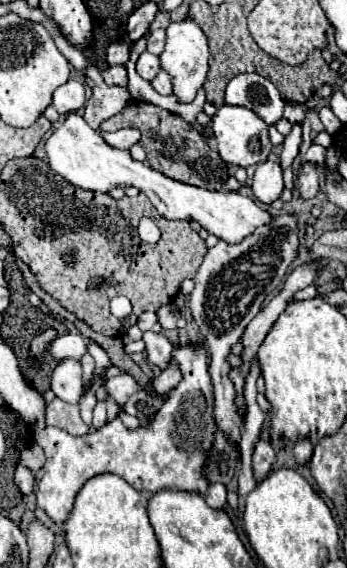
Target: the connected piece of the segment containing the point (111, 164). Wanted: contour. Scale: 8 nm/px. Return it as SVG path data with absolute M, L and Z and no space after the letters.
M69 113L67 119L53 131L53 135L45 143L47 161L53 171L63 175L69 183L75 187L97 191L97 193L109 193L115 187L137 187L141 193L147 193L153 207L159 211L165 219L195 219L205 227L209 233L217 235L219 239L227 243L239 243L247 235L255 231L261 223L269 223L271 215L255 205L251 197L245 197L237 191L219 193L219 191L207 191L201 187L185 185L181 181L169 179L163 173L151 169L149 165L135 161L127 149L111 147L103 135L89 127L89 123L79 113Z

